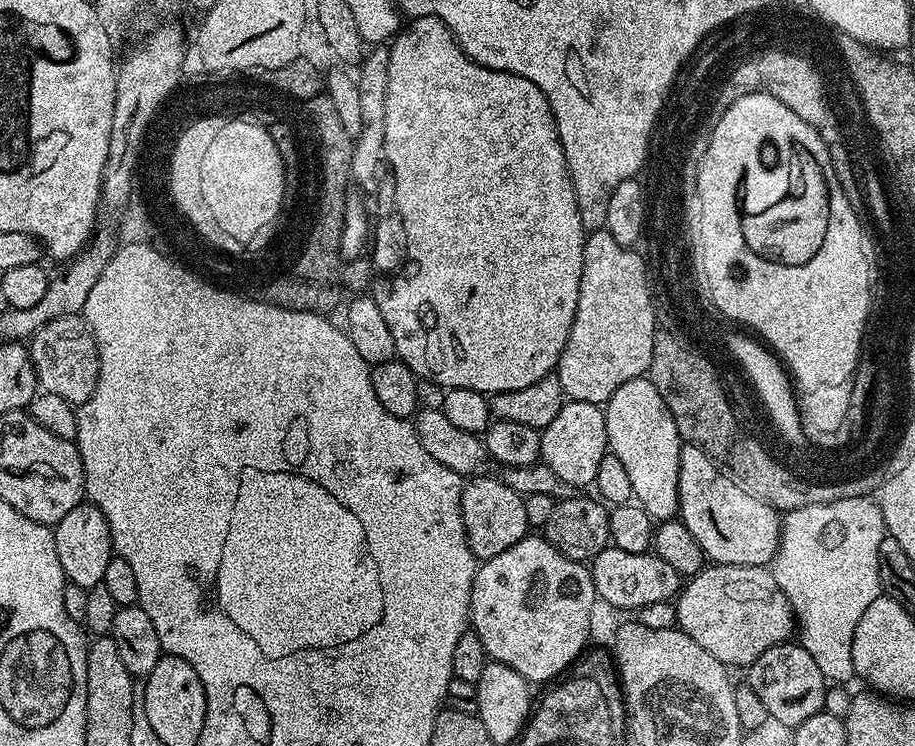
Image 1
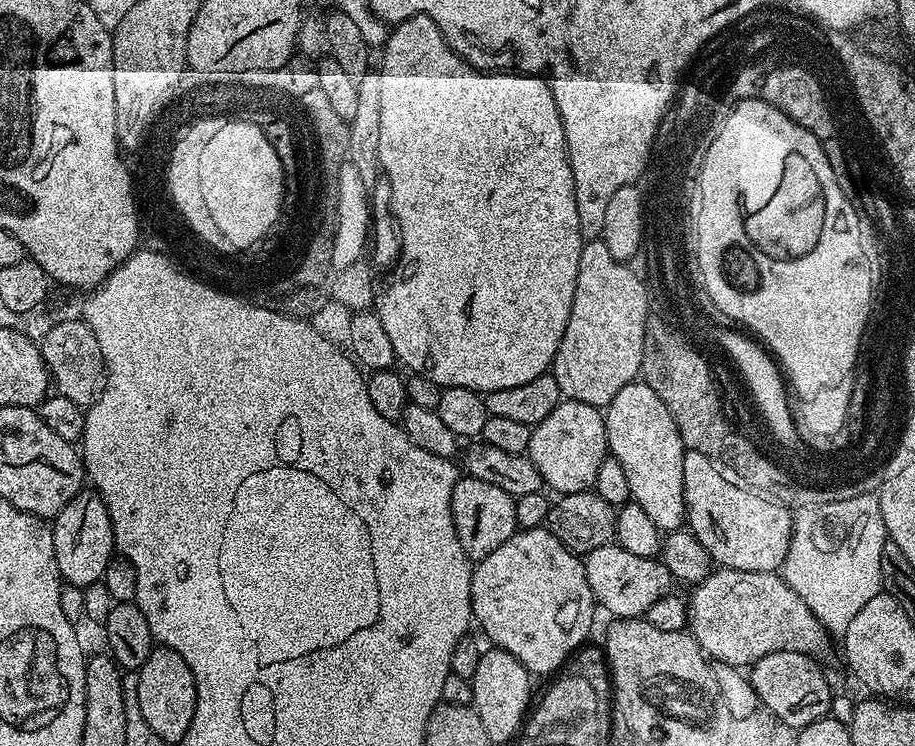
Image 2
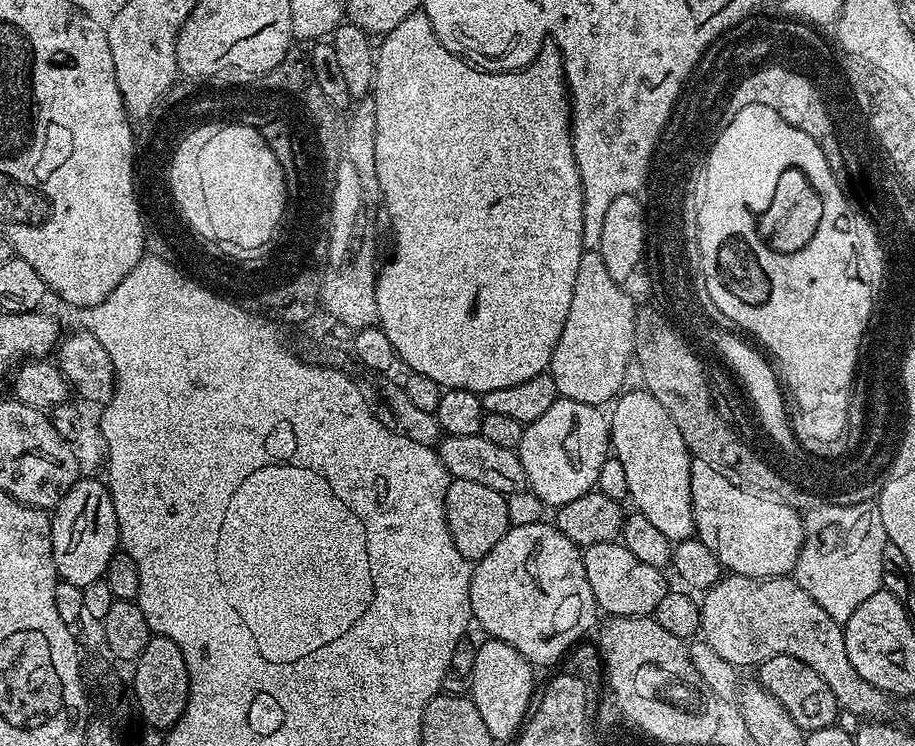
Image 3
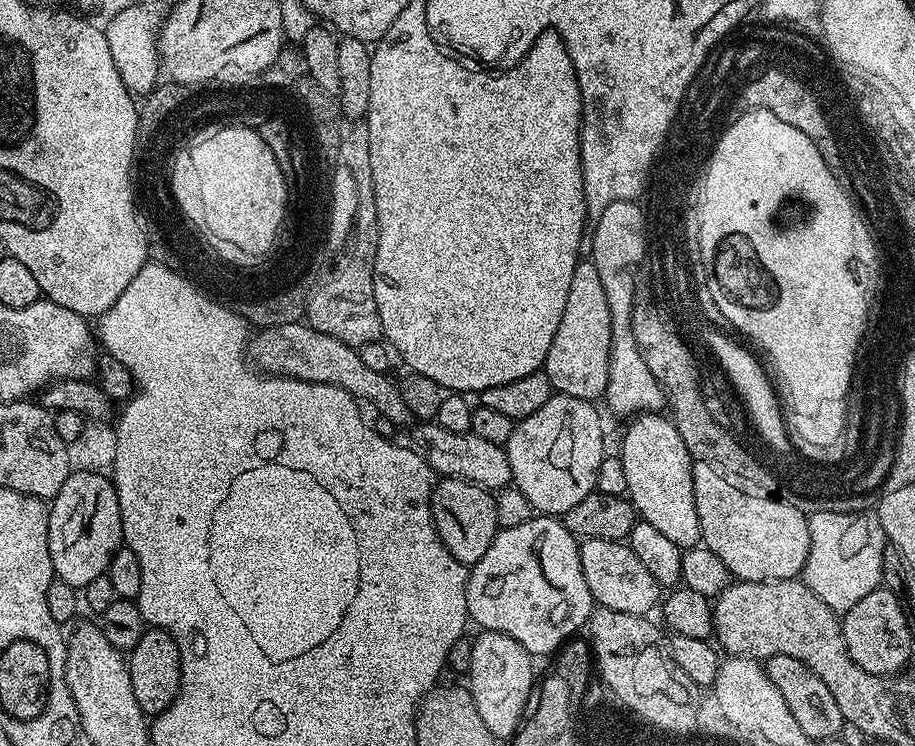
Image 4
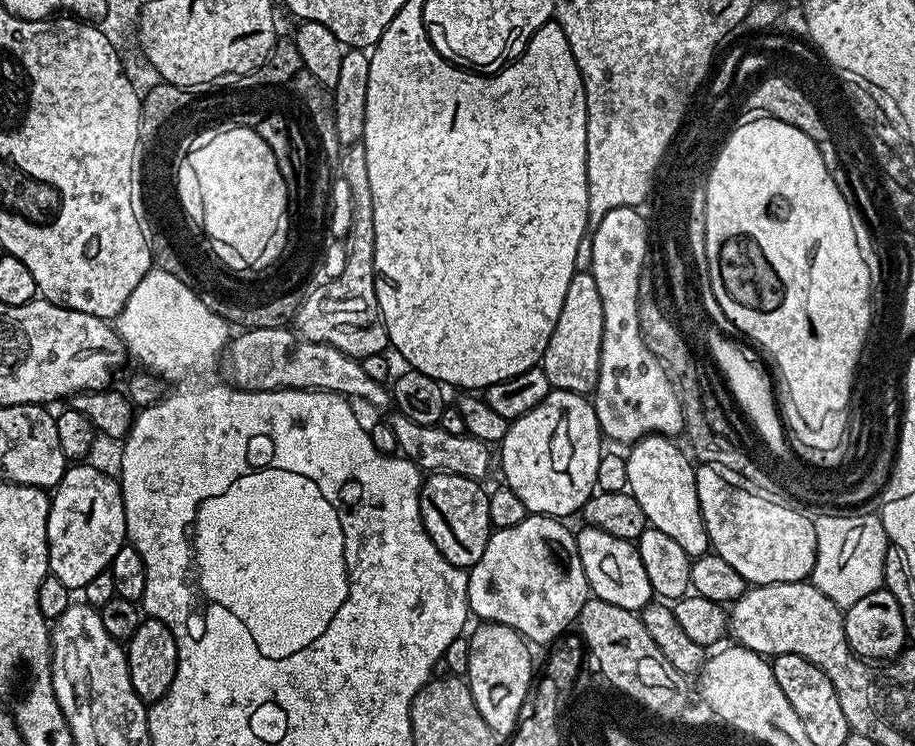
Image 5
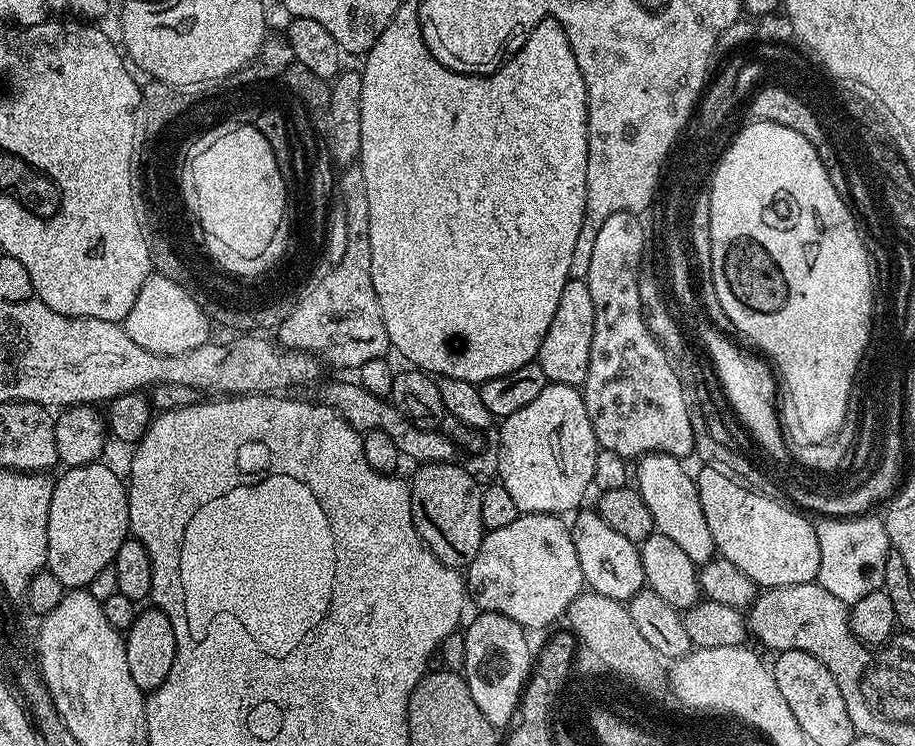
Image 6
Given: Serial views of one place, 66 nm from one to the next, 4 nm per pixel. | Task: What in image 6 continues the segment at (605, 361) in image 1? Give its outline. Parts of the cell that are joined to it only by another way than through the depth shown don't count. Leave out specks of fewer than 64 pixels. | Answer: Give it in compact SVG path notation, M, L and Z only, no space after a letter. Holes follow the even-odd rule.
M568 279L562 286L562 298L558 298L558 310L554 310L554 322L550 322L550 330L542 338L538 363L542 366L542 374L546 374L549 384L565 384L571 388L583 385L586 370L590 366L590 342L594 342L594 301L590 299L587 279Z

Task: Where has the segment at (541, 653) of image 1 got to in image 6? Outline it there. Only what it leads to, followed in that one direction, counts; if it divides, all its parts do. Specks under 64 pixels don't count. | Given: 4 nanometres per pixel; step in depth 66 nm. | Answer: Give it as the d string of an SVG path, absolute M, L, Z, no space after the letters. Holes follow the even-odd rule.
M525 512L508 526L492 532L485 531L482 546L478 546L474 562L470 562L466 569L466 588L471 603L473 600L479 611L506 614L506 618L518 622L526 630L551 629L551 624L567 613L570 602L585 591L586 585L582 566L578 566L578 550L574 550L571 527L560 520L563 519L551 512Z

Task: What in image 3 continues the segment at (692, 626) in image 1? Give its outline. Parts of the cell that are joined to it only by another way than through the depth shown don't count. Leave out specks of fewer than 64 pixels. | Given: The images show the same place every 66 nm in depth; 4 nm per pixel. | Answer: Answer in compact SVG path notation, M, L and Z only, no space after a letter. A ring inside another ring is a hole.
M735 574L725 575L713 588L703 593L699 601L700 627L698 629L702 640L712 650L724 658L726 662L732 663L737 670L744 670L751 666L758 666L766 658L771 656L789 656L798 658L798 662L806 662L826 686L830 686L830 694L834 694L837 705L841 709L856 714L868 722L876 722L888 712L888 701L890 696L881 689L876 689L860 678L854 667L851 666L844 645L844 634L841 621L830 618L802 586L796 584L795 579L788 576L769 576L767 578L754 578L753 576L737 576Z

